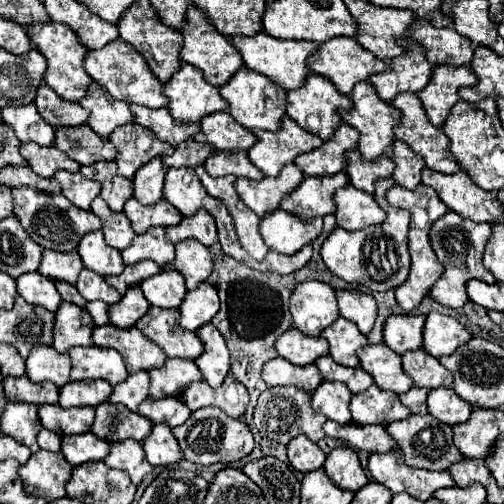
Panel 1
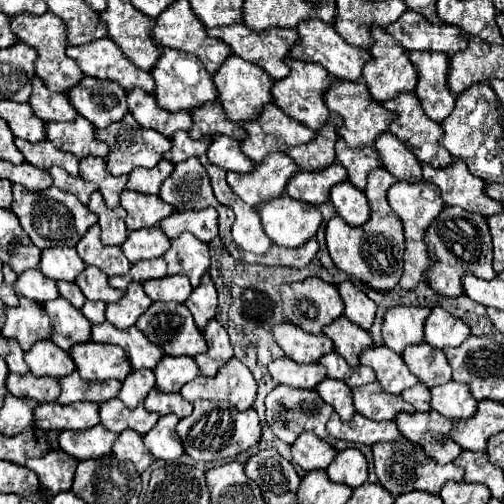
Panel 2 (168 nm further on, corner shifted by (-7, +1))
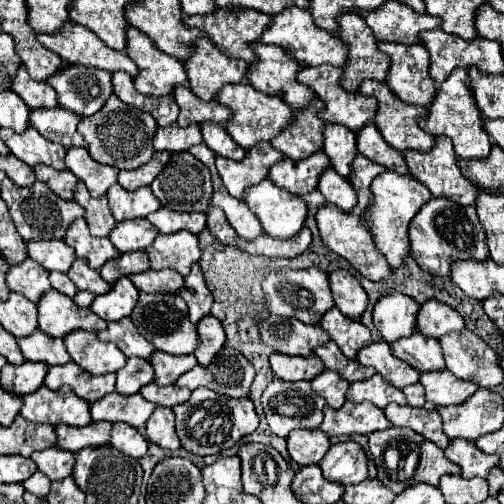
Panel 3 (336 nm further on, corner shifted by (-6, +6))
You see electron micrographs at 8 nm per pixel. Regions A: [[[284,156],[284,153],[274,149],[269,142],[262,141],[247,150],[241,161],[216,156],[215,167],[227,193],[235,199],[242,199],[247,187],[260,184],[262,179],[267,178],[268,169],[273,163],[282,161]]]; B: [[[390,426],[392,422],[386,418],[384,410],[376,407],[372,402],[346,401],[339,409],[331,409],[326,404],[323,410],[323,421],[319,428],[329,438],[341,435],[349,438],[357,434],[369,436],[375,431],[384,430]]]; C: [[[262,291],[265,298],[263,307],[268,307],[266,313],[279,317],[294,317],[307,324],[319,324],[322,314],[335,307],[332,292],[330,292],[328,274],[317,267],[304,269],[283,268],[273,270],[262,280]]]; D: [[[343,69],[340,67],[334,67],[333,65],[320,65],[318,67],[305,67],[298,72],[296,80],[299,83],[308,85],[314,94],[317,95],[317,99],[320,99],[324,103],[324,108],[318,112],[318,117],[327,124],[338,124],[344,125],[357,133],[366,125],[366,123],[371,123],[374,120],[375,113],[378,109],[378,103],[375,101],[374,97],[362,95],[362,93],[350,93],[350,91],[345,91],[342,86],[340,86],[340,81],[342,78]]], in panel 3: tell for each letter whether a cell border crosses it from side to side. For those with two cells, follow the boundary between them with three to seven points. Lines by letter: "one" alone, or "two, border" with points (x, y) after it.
A: one
B: one
C: one
D: one

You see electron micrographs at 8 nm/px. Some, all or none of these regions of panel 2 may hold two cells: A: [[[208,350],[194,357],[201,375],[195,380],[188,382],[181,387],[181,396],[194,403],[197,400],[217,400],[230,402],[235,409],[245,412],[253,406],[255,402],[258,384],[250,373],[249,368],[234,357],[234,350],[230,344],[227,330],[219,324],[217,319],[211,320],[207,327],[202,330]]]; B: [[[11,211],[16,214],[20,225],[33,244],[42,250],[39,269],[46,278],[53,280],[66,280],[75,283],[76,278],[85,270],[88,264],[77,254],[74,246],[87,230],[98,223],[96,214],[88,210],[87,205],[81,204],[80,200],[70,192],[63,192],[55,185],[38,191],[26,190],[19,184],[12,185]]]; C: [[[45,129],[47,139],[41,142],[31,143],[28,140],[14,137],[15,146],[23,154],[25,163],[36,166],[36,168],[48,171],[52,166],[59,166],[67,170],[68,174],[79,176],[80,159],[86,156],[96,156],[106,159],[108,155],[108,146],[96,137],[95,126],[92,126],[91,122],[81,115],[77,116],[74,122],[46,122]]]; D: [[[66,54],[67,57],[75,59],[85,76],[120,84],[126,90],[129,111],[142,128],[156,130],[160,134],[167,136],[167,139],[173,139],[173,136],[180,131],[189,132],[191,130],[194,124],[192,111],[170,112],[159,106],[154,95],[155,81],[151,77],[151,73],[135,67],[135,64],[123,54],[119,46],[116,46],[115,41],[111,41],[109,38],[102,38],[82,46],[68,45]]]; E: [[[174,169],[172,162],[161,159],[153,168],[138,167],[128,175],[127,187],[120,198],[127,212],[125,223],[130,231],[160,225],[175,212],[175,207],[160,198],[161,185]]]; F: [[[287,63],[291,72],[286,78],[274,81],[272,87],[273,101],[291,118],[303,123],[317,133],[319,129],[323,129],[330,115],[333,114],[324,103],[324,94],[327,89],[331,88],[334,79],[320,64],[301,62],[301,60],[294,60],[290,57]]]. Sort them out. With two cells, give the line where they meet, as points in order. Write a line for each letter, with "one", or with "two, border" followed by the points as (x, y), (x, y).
A: two, border (233, 357), (213, 376), (201, 375)
B: two, border (73, 247), (56, 246), (46, 247), (42, 250)
C: two, border (47, 139), (56, 147), (71, 152), (79, 159)
D: two, border (126, 90), (129, 88), (139, 88), (153, 94)
E: two, border (125, 189), (144, 194), (158, 195)
F: one

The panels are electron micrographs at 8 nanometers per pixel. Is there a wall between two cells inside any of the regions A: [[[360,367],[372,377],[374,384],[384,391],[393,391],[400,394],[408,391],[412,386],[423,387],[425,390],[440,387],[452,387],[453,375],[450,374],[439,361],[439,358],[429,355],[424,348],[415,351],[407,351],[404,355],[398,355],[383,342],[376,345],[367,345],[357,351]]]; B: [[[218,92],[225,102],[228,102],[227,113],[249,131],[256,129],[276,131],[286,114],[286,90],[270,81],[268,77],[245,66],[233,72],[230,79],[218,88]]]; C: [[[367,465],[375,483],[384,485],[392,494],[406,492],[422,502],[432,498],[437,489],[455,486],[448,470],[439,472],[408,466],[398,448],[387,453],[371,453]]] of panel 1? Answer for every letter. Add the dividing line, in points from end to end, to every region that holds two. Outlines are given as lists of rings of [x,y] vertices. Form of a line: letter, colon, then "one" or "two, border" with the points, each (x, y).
A: two, border (401, 356), (401, 367), (411, 379), (413, 385)
B: one
C: one

